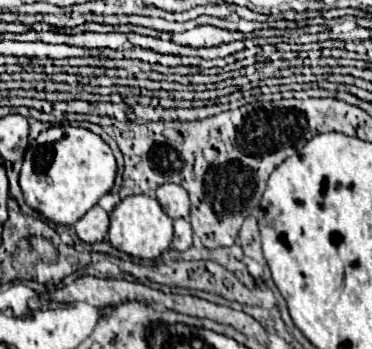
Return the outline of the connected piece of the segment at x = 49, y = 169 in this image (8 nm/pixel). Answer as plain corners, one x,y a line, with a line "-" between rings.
56,125
36,137
36,145
26,149
20,187
24,201
58,225
74,225
92,205
106,195
116,177
116,159
106,141
84,127

